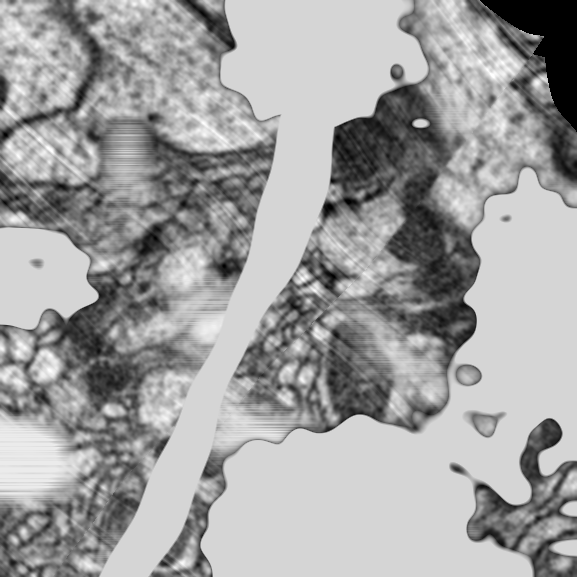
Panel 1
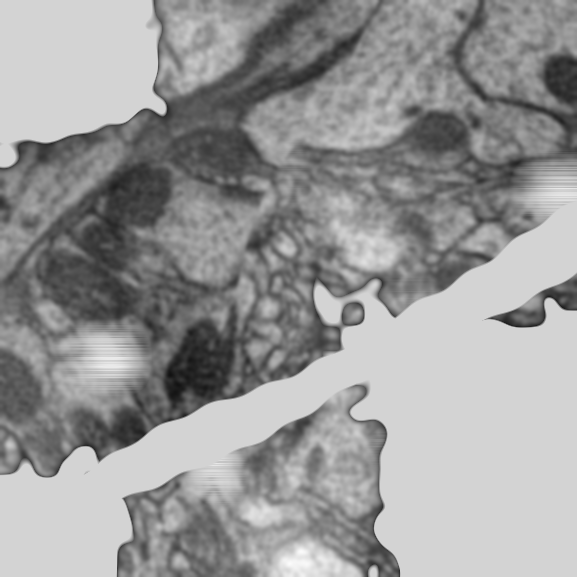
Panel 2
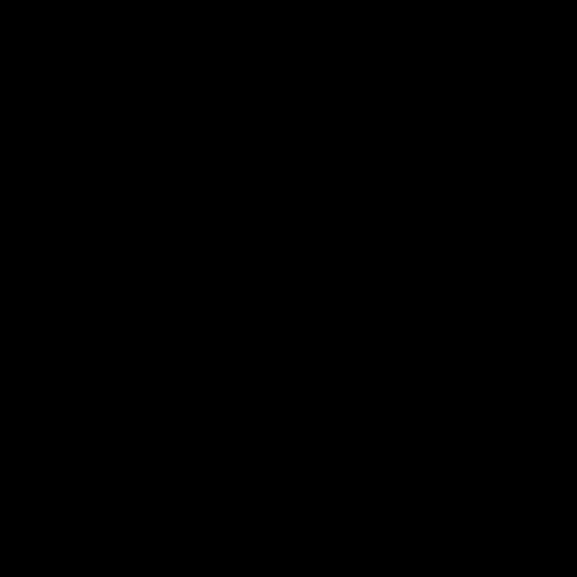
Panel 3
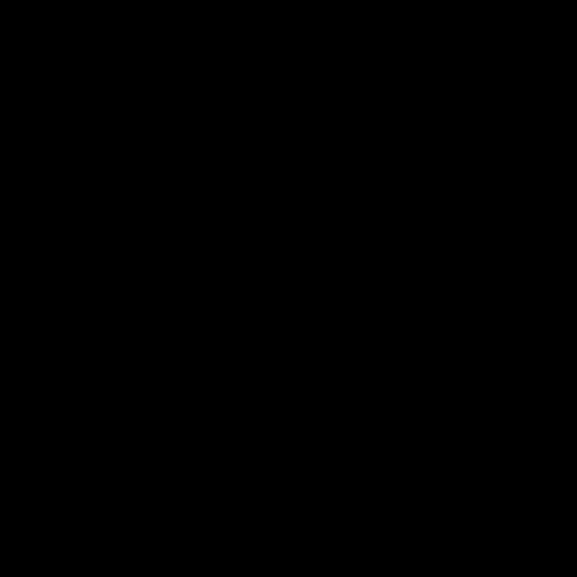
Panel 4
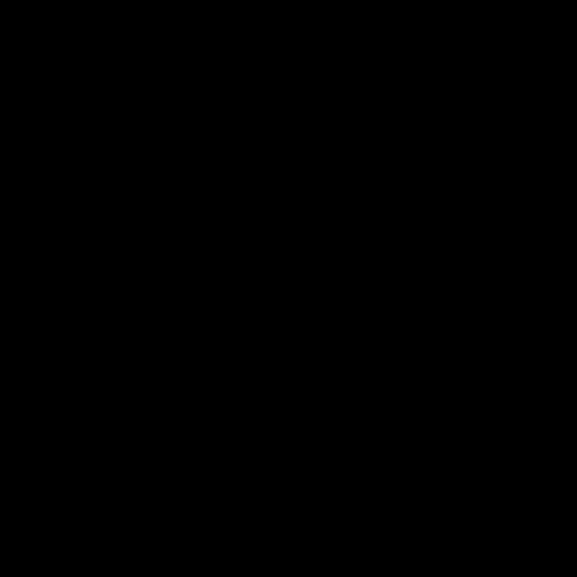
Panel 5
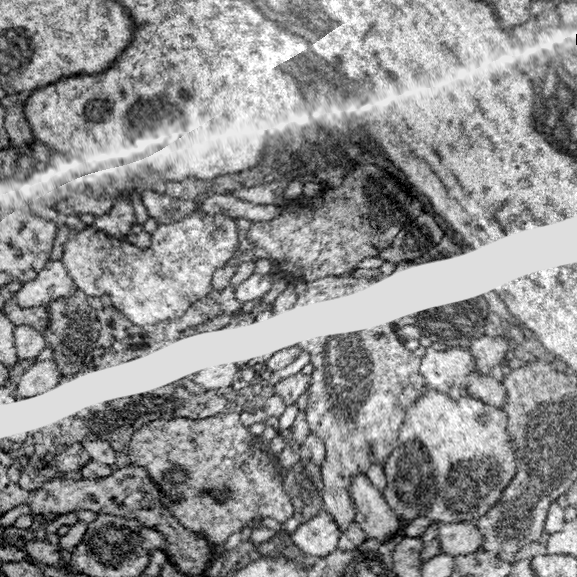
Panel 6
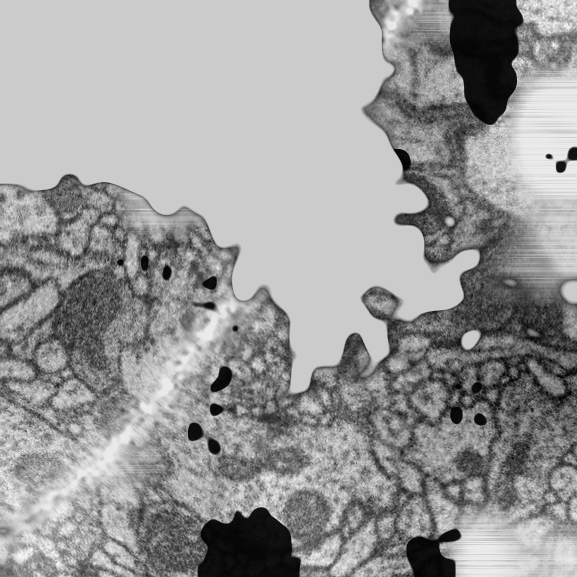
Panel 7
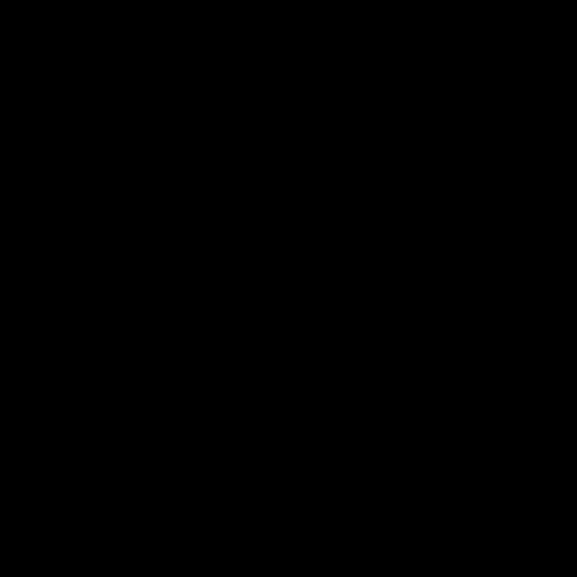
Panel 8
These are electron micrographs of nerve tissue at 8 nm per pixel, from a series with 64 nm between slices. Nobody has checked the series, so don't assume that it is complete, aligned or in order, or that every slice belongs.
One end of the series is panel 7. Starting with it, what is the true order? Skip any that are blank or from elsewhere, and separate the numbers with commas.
7, 1, 2, 6

